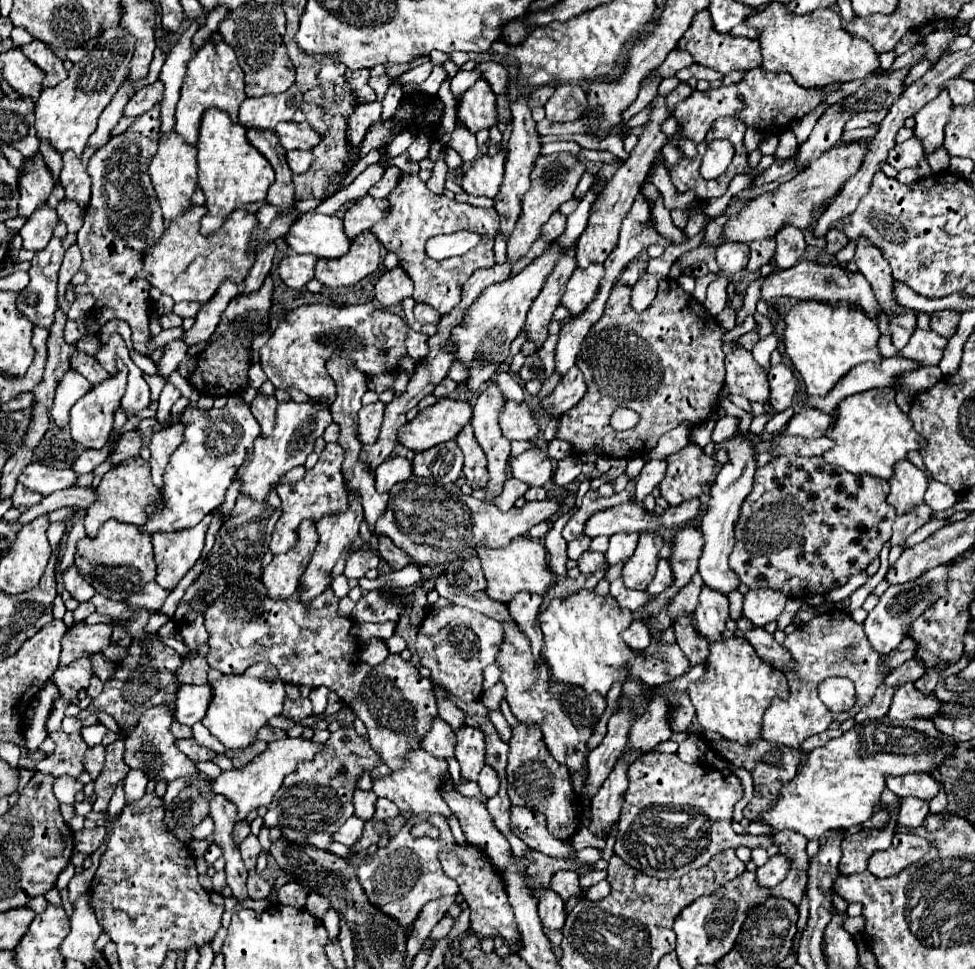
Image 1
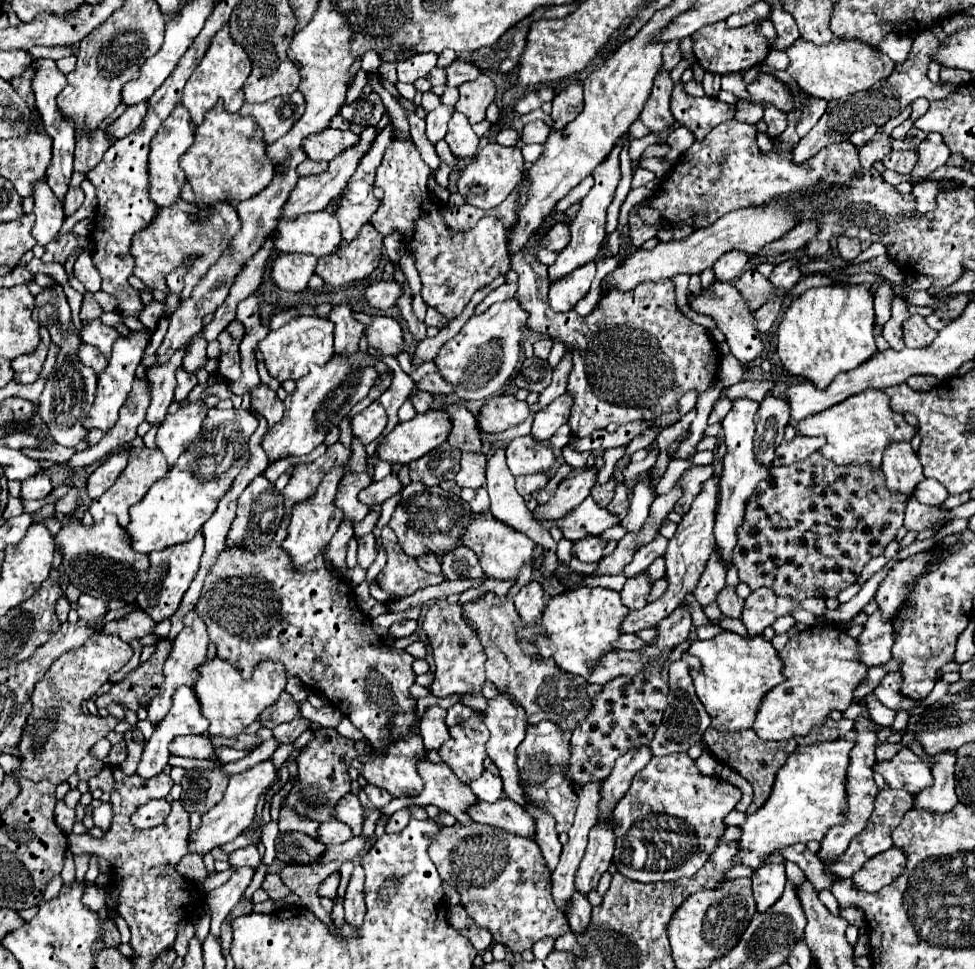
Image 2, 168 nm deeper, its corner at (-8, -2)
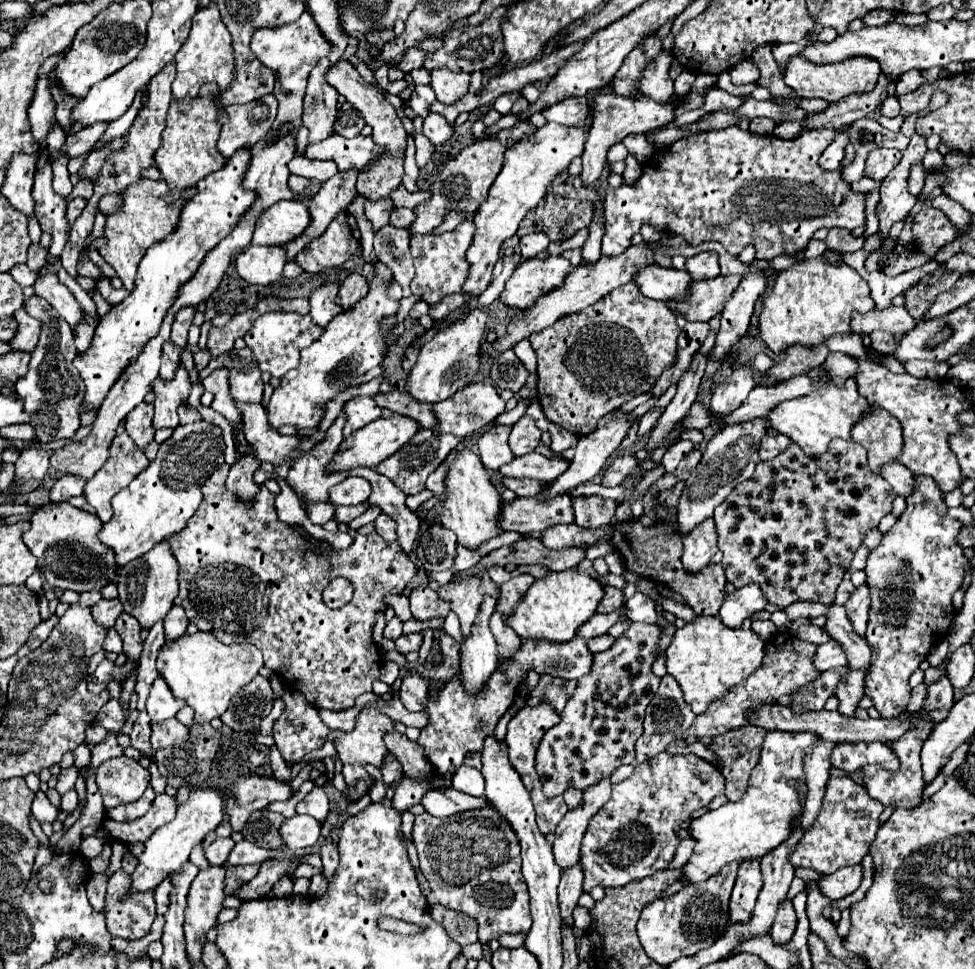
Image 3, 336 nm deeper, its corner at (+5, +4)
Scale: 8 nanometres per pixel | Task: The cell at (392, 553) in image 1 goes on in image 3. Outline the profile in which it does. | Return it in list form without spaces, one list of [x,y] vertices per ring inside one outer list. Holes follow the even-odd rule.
[[[221,465],[221,469],[217,469],[217,473],[213,473],[213,477],[209,477],[209,481],[205,481],[205,499],[203,503],[199,505],[197,513],[189,519],[187,527],[169,537],[169,543],[171,543],[171,549],[179,561],[179,595],[175,597],[175,605],[181,605],[189,617],[191,623],[195,623],[199,627],[199,631],[205,631],[205,633],[211,633],[213,637],[217,637],[221,643],[251,643],[255,645],[257,649],[261,649],[263,653],[263,659],[265,659],[265,667],[273,669],[273,671],[279,671],[279,675],[293,683],[289,685],[291,689],[297,689],[305,695],[305,699],[315,705],[315,707],[323,707],[323,709],[333,709],[333,711],[341,711],[341,709],[349,709],[349,705],[355,705],[355,699],[359,695],[363,695],[365,691],[371,691],[371,685],[375,681],[379,681],[379,669],[381,669],[381,657],[379,657],[379,649],[371,637],[373,633],[373,625],[375,625],[375,613],[377,611],[385,611],[385,603],[383,603],[383,597],[387,593],[403,593],[405,585],[417,575],[419,567],[401,551],[399,543],[387,543],[381,539],[381,535],[377,535],[375,531],[369,533],[369,535],[355,535],[355,541],[349,549],[345,551],[333,551],[331,557],[323,557],[321,551],[317,549],[311,549],[311,545],[299,535],[295,533],[289,525],[281,523],[277,519],[277,513],[275,513],[275,495],[265,487],[261,485],[261,493],[257,495],[257,501],[253,505],[241,505],[241,501],[233,499],[231,493],[225,491],[225,465]],[[335,577],[345,577],[347,581],[353,583],[355,587],[355,595],[353,595],[353,601],[341,609],[329,609],[323,599],[321,599],[321,593],[323,589],[335,579]]]

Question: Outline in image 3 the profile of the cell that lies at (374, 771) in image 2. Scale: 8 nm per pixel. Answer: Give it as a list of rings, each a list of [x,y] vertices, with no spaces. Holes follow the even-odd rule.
[[[363,709],[357,717],[355,729],[341,739],[335,739],[339,759],[351,765],[375,765],[381,769],[387,753],[383,737],[389,731],[393,731],[393,721],[387,715],[375,709]]]

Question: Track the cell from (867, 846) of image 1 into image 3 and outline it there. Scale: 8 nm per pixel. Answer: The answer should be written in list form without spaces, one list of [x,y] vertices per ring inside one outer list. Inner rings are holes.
[[[845,775],[839,779],[829,779],[823,809],[815,819],[815,823],[811,825],[811,829],[791,851],[789,861],[795,867],[799,865],[811,867],[821,875],[835,873],[845,865],[857,865],[869,853],[869,845],[873,843],[875,833],[881,825],[879,817],[884,809],[879,801],[869,797],[869,793],[861,785],[857,785],[851,777]]]

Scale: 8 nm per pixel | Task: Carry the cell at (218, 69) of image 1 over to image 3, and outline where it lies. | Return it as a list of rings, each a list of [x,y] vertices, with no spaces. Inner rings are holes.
[[[211,3],[205,9],[199,9],[193,17],[193,27],[189,33],[189,41],[177,53],[177,77],[173,81],[173,97],[175,99],[195,99],[199,95],[199,87],[203,83],[217,83],[221,91],[225,91],[233,81],[233,47],[231,47],[231,33],[227,31],[225,23],[221,21],[219,9]]]

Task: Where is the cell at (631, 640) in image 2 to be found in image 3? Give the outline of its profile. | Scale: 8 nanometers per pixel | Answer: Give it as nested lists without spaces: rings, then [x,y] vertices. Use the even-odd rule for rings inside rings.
[[[605,633],[605,635],[601,635],[601,637],[593,637],[593,639],[587,641],[587,645],[589,645],[589,649],[593,649],[593,653],[607,651],[607,649],[611,649],[613,643],[615,643],[615,637],[611,637],[609,633]]]

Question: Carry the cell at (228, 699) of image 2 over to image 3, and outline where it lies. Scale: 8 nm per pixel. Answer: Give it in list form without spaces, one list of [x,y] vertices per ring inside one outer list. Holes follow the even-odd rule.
[[[203,631],[183,635],[177,643],[163,645],[157,657],[157,669],[173,695],[195,709],[195,723],[209,723],[211,719],[221,717],[229,709],[231,699],[259,675],[261,667],[263,657],[255,645],[225,645]]]

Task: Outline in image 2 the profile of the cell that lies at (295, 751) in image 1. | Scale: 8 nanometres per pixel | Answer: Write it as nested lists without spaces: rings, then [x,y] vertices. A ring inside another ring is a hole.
[[[270,759],[254,765],[252,769],[244,771],[240,775],[230,775],[230,781],[228,781],[228,787],[224,791],[222,801],[216,807],[212,807],[210,811],[206,811],[206,815],[202,815],[200,827],[194,833],[190,833],[190,839],[188,839],[190,853],[198,853],[200,857],[204,857],[214,847],[220,847],[228,841],[234,841],[244,829],[248,829],[248,825],[252,825],[252,819],[254,819],[254,809],[256,809],[258,797],[262,795],[262,791],[266,787],[272,785],[272,781],[276,777],[278,777],[278,771],[274,769]]]

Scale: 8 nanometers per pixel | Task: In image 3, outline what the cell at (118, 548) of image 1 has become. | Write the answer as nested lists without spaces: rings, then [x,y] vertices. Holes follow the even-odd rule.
[[[69,503],[47,505],[47,507],[35,511],[35,515],[31,517],[31,529],[23,535],[23,541],[29,547],[29,551],[37,557],[37,561],[39,561],[37,569],[43,573],[49,587],[53,587],[53,589],[73,589],[77,593],[83,593],[83,591],[101,591],[105,585],[115,581],[119,565],[115,561],[113,549],[103,545],[97,537],[101,527],[103,527],[103,523],[95,513],[87,513],[87,511],[77,509]]]

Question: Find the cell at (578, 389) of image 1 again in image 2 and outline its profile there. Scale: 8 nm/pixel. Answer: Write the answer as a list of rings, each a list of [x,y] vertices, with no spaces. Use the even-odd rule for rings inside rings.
[[[570,395],[558,397],[554,403],[544,407],[536,413],[534,425],[532,425],[532,437],[538,441],[548,441],[560,425],[564,425],[570,417]]]

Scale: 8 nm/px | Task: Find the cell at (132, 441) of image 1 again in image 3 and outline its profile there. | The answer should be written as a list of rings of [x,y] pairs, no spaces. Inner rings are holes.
[[[63,475],[51,489],[51,501],[67,501],[69,497],[75,495],[83,495],[83,487],[85,487],[87,479],[79,477],[79,475]]]

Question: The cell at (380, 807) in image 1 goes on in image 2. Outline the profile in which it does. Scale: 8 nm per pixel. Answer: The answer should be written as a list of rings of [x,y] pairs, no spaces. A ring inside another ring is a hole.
[[[366,785],[364,787],[364,791],[366,791],[366,795],[368,795],[368,799],[374,803],[374,807],[384,807],[384,805],[388,805],[390,801],[392,801],[392,795],[386,791],[386,789],[382,789],[382,787],[374,787],[374,785]]]

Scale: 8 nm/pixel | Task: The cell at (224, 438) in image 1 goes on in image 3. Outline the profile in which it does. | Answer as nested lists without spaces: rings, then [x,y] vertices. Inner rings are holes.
[[[205,419],[179,425],[173,435],[159,445],[155,461],[113,497],[115,513],[99,533],[99,539],[115,551],[119,565],[141,557],[153,545],[179,533],[187,525],[189,517],[201,505],[203,483],[225,463],[223,455],[225,441],[221,427]]]

